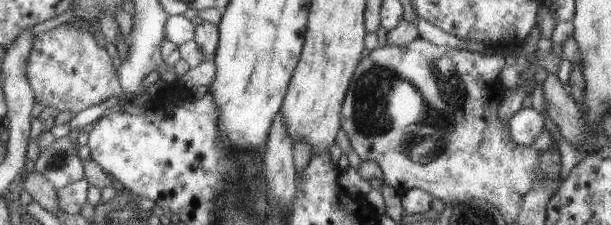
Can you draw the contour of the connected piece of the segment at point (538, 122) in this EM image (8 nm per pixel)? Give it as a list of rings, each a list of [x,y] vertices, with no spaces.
[[[532,106],[519,108],[508,120],[511,141],[530,146],[543,128],[543,116]]]

